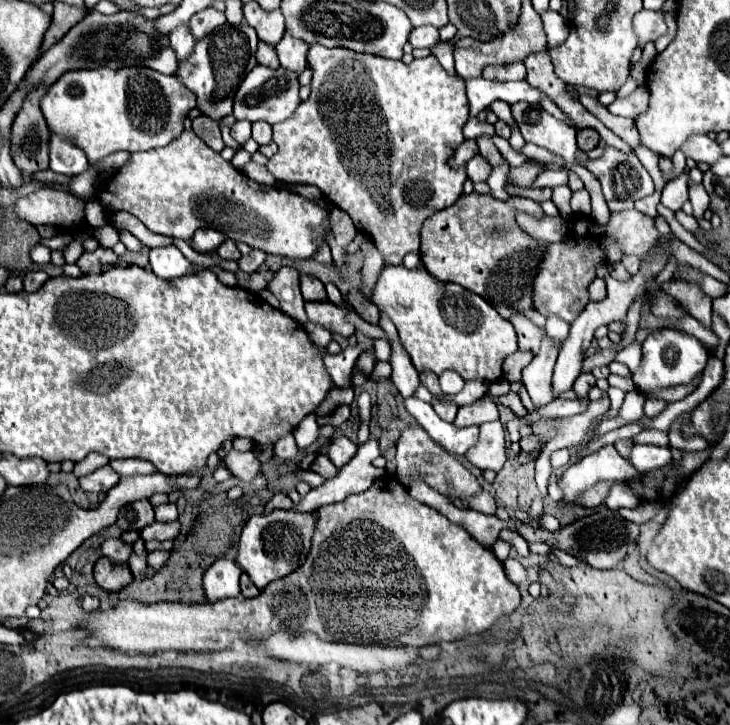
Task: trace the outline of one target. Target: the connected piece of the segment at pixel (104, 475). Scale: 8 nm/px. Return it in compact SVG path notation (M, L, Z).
M104 466L104 468L80 478L80 488L84 492L100 494L100 492L108 492L118 480L120 480L120 476L110 466Z

